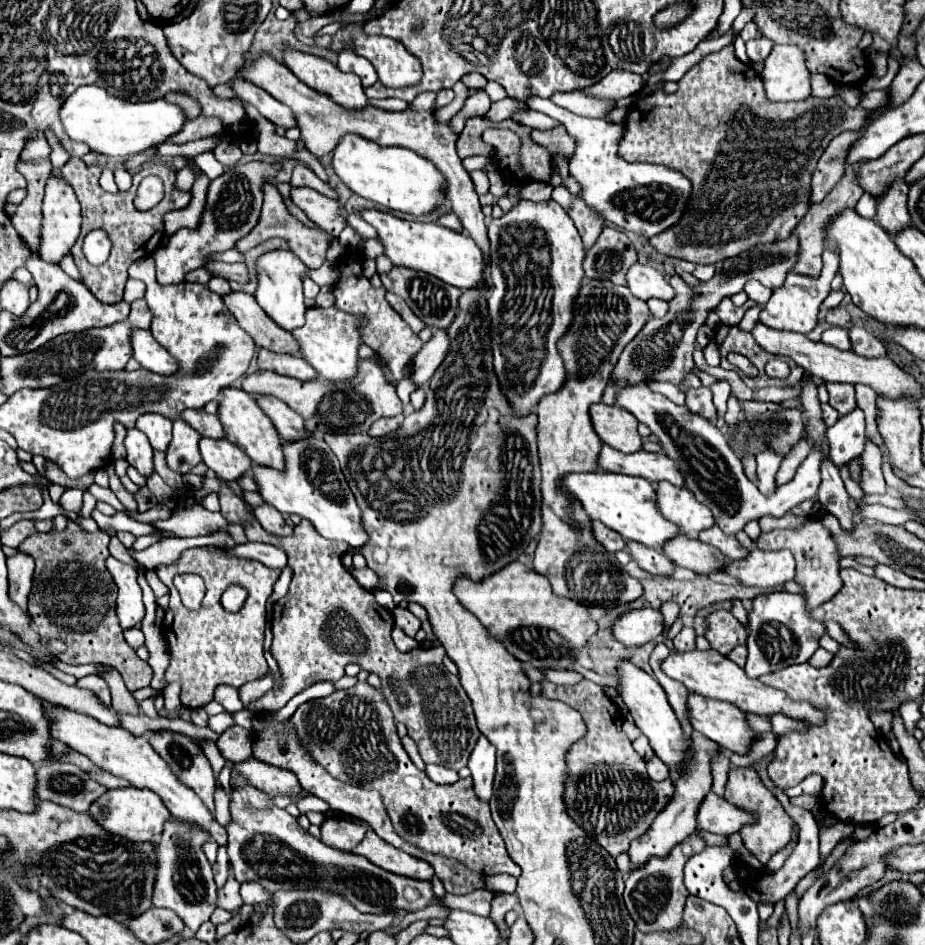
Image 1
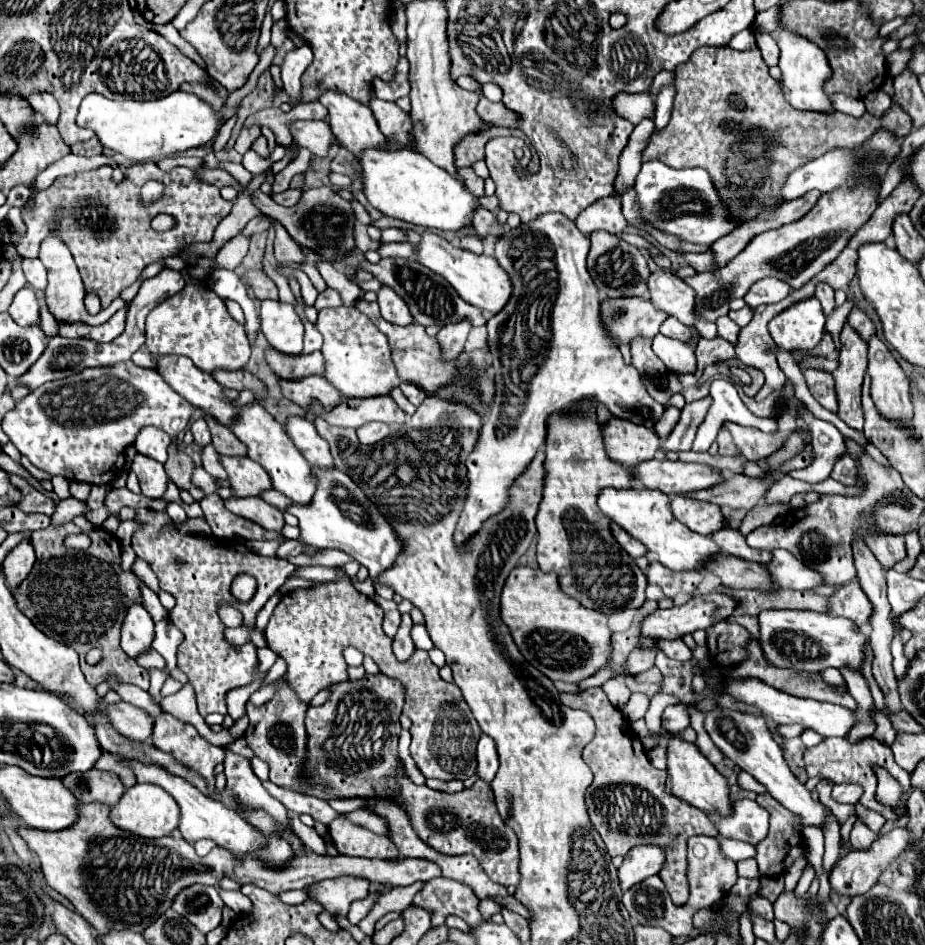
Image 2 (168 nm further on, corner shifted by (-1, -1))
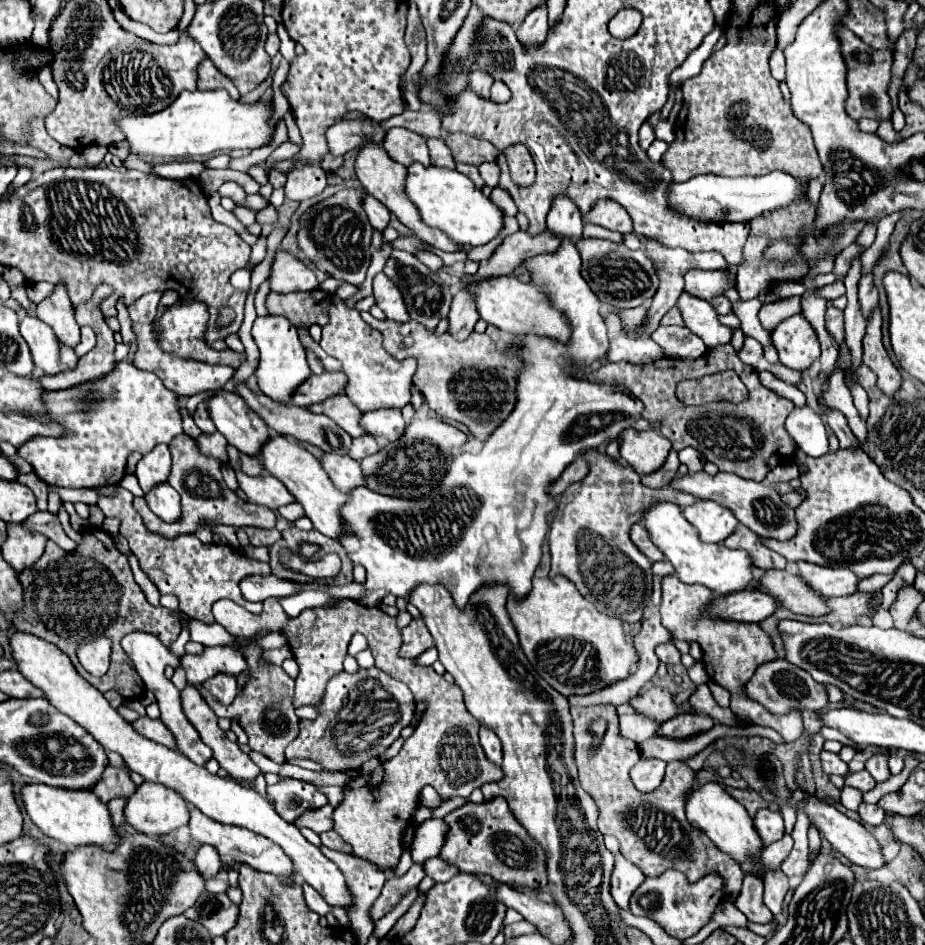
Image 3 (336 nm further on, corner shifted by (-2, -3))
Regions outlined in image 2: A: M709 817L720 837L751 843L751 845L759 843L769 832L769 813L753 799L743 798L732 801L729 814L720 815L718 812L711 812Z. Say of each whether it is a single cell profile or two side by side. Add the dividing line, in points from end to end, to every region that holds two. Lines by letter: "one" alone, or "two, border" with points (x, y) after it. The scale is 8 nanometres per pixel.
A: one

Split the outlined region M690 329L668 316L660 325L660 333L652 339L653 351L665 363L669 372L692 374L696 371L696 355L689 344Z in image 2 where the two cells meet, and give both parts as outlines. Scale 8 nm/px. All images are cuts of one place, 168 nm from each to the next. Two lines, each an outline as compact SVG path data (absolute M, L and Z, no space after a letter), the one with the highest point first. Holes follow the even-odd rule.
M668 316L666 320L660 325L660 333L666 337L678 339L682 343L690 342L690 329L676 319L676 317Z
M658 333L652 339L652 348L669 372L692 374L696 371L696 355L689 343Z

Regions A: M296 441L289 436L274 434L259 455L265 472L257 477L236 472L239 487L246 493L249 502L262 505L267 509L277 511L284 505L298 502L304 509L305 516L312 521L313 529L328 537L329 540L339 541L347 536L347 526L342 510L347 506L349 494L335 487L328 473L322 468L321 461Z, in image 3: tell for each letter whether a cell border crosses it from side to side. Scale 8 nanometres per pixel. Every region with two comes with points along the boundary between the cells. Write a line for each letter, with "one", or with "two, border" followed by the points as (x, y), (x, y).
A: two, border (265, 472), (273, 474), (293, 494), (296, 501)

